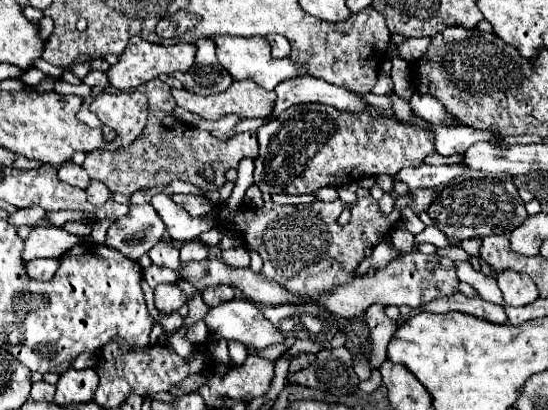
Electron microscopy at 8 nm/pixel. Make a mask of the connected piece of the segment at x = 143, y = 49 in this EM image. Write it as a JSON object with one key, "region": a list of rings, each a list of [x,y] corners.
{"region":[[[133,37],[127,43],[125,51],[119,55],[119,61],[109,67],[107,77],[109,77],[109,83],[115,89],[127,91],[127,89],[135,89],[137,85],[155,79],[161,73],[171,75],[175,71],[189,71],[189,67],[193,65],[193,57],[195,57],[195,45],[193,43],[175,43],[175,45],[163,47],[163,45],[149,43],[149,41],[141,39],[141,37]]]}

